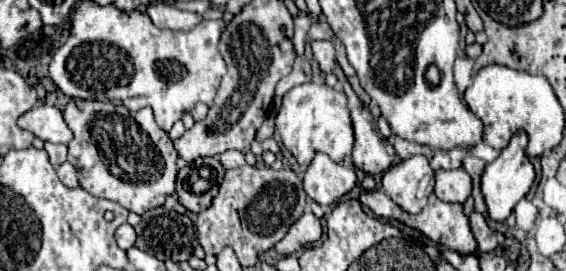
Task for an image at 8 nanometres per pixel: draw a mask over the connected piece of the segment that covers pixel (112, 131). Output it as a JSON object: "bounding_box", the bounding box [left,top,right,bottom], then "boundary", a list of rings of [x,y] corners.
{"bounding_box":[64,99,176,215],"boundary":[[[70,99],[64,109],[64,121],[74,133],[74,139],[68,145],[68,161],[78,169],[80,187],[86,189],[94,197],[104,197],[120,203],[128,211],[142,215],[148,209],[164,205],[164,199],[174,193],[176,183],[176,149],[170,137],[156,125],[152,109],[144,107],[136,113],[128,111],[122,103],[100,103],[100,101],[84,101]]]}

